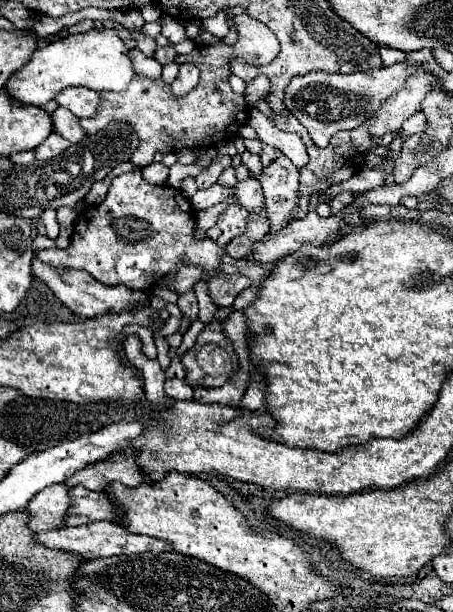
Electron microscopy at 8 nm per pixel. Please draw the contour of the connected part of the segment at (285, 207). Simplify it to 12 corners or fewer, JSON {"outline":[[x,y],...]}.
{"outline":[[288,157],[262,171],[272,235],[296,219],[300,173]]}

